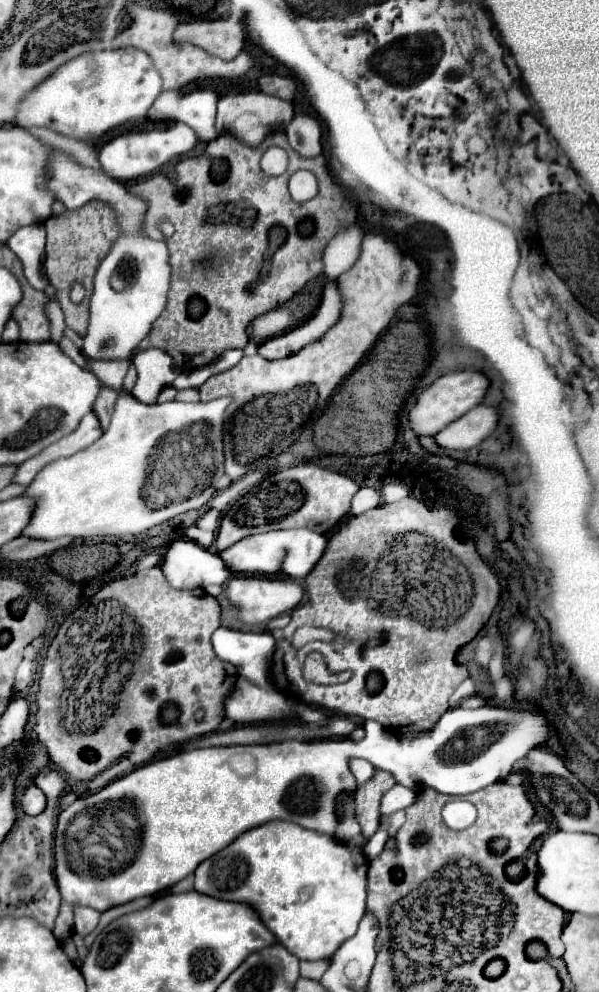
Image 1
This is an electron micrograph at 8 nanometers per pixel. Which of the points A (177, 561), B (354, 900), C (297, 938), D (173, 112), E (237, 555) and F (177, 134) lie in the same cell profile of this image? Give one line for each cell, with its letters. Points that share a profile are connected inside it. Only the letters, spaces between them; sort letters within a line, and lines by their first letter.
A
B C
D
E
F

